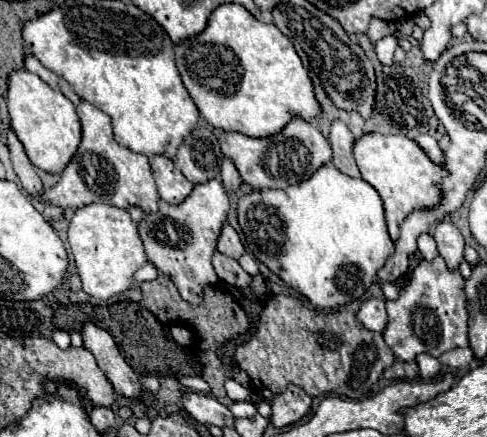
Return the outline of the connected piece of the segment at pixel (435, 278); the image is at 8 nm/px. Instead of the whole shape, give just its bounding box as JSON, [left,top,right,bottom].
[383,256,469,362]

